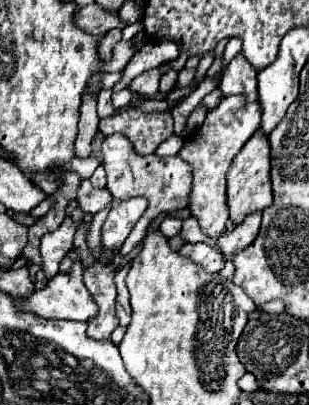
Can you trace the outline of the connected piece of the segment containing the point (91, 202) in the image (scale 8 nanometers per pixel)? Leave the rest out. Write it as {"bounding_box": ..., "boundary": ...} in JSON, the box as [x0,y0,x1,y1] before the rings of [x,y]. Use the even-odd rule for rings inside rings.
{"bounding_box":[77,179,111,215],"boundary":[[[81,179],[81,187],[77,191],[77,207],[83,209],[83,213],[95,215],[109,201],[111,201],[111,195],[107,193],[107,189],[93,189],[89,179]]]}

